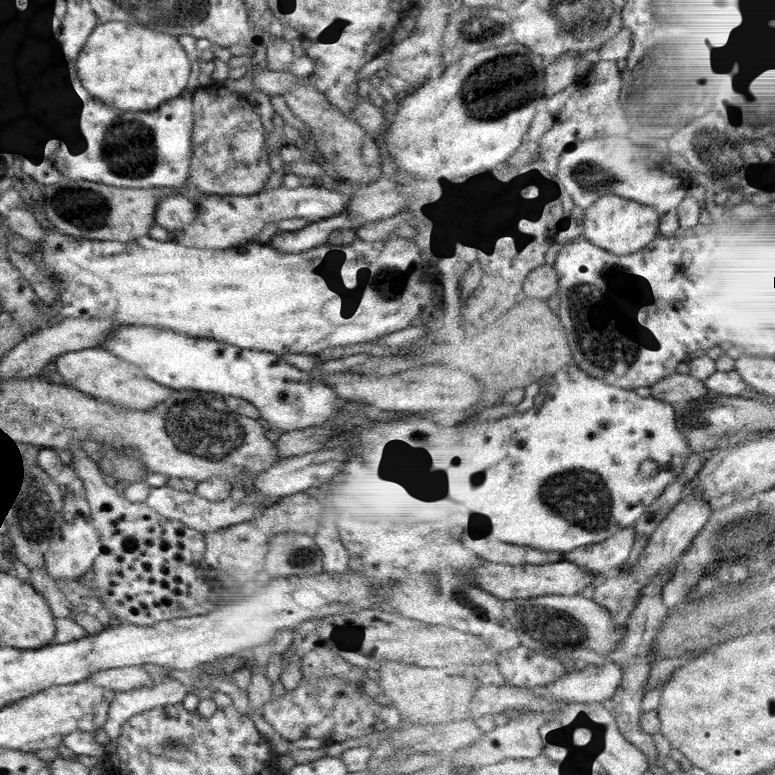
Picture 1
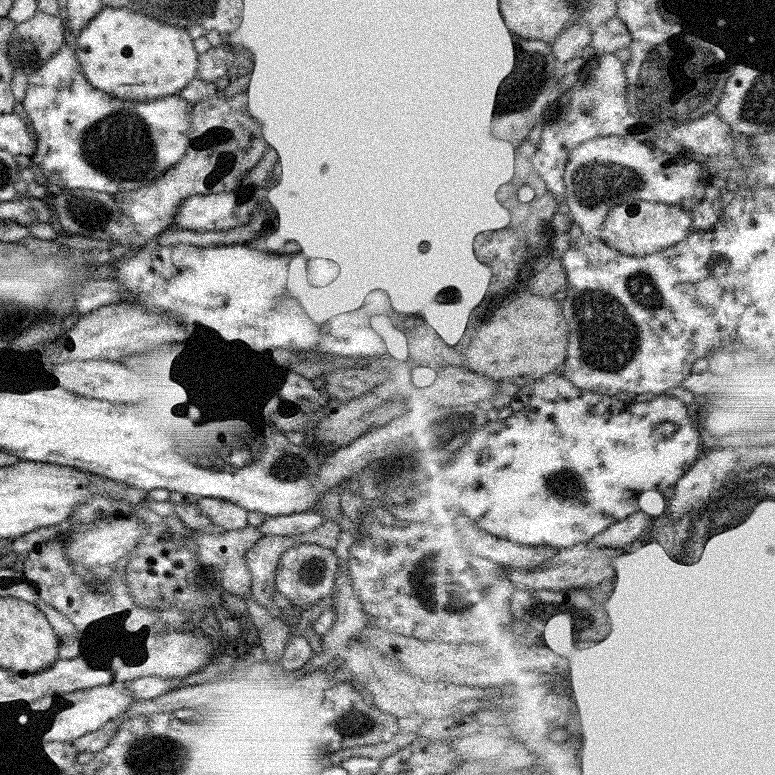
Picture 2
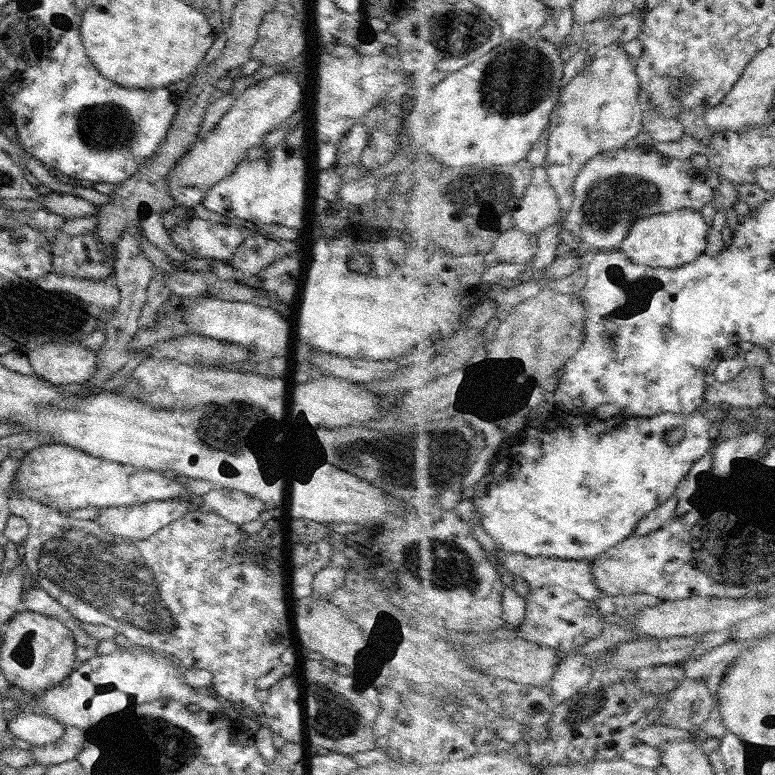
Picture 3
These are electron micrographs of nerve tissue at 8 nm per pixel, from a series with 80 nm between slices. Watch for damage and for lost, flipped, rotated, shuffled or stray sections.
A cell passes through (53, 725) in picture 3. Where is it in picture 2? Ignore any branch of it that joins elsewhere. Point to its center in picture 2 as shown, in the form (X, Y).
(63, 756)

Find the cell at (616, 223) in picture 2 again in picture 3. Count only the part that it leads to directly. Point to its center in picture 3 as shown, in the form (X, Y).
(668, 241)

